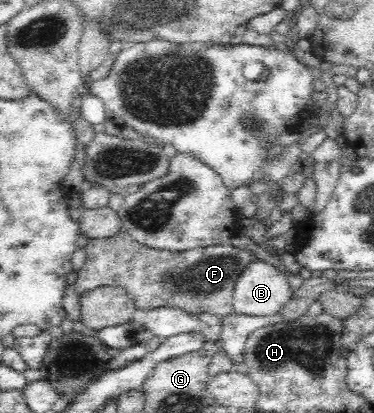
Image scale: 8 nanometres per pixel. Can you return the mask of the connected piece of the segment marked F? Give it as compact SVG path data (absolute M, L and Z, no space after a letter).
M123 229L108 238L88 239L84 252L86 260L84 266L77 271L76 283L73 285L76 297L82 297L100 286L116 286L127 293L138 310L175 308L188 314L210 314L218 319L234 313L233 293L238 276L257 260L254 250L232 245L198 248L182 253L153 250L135 242Z

